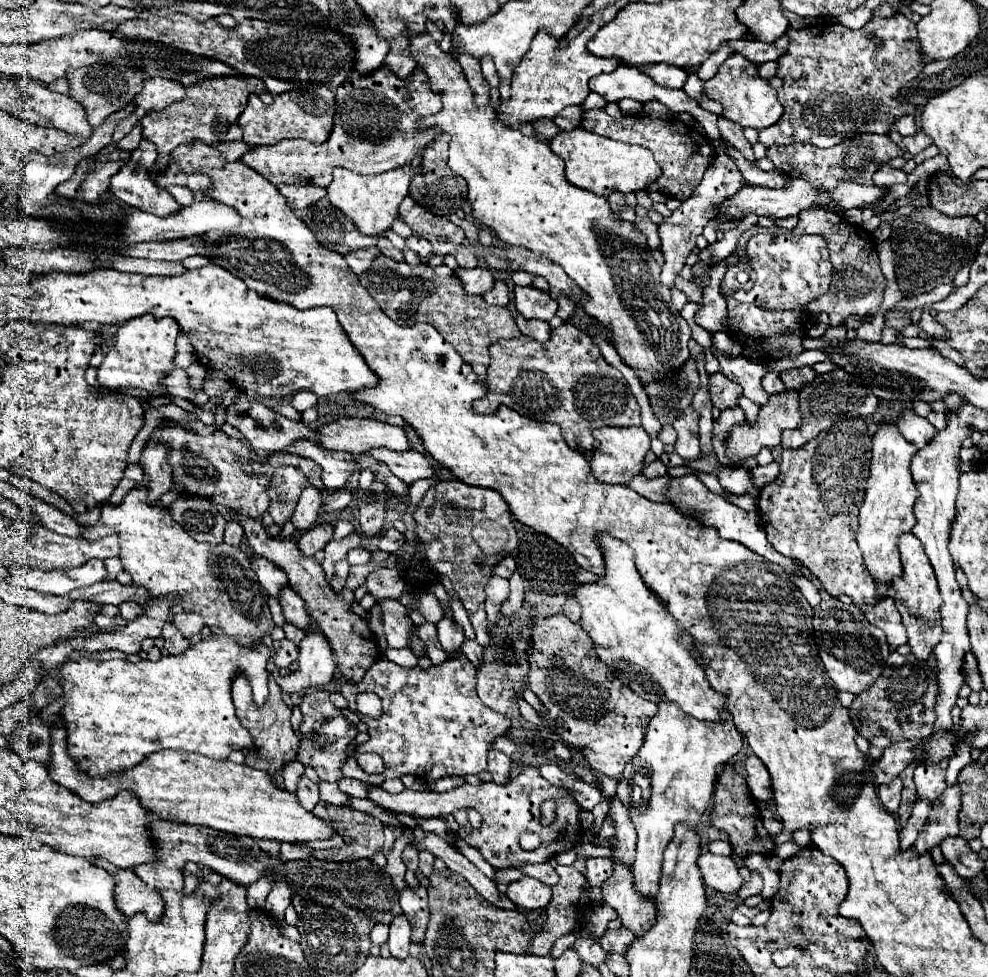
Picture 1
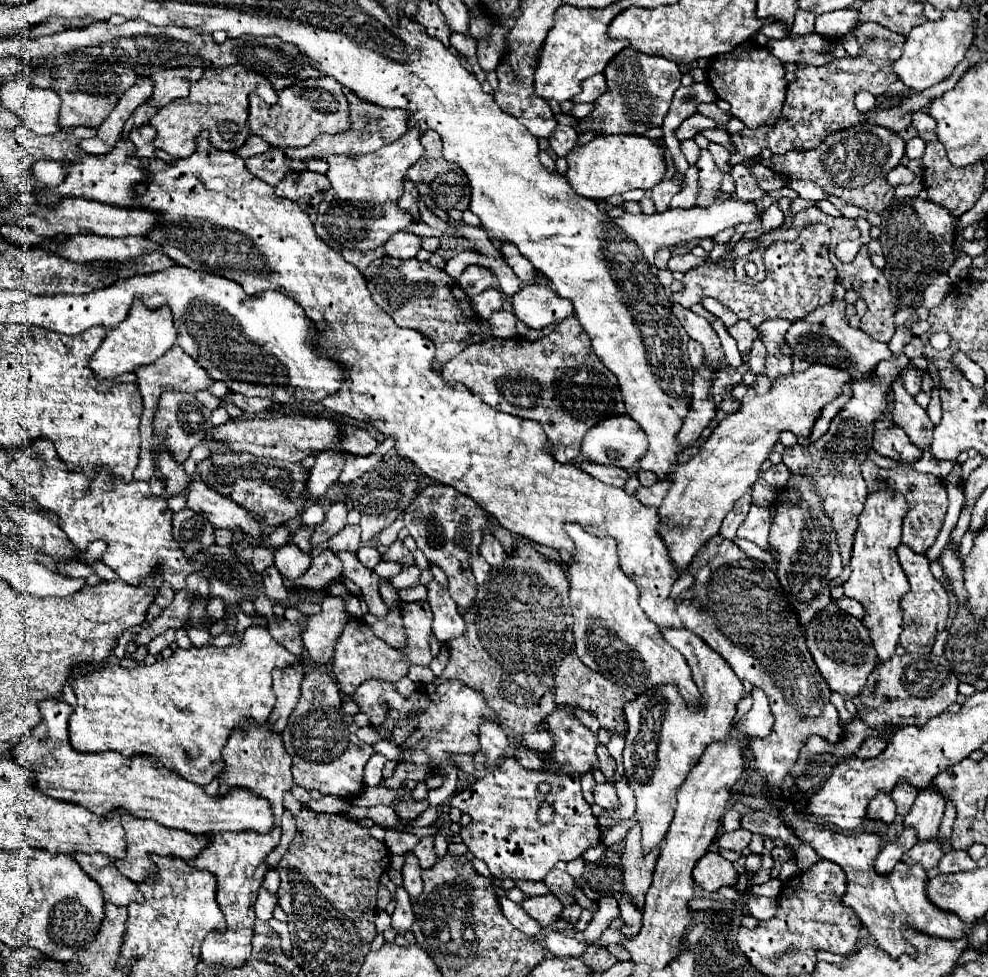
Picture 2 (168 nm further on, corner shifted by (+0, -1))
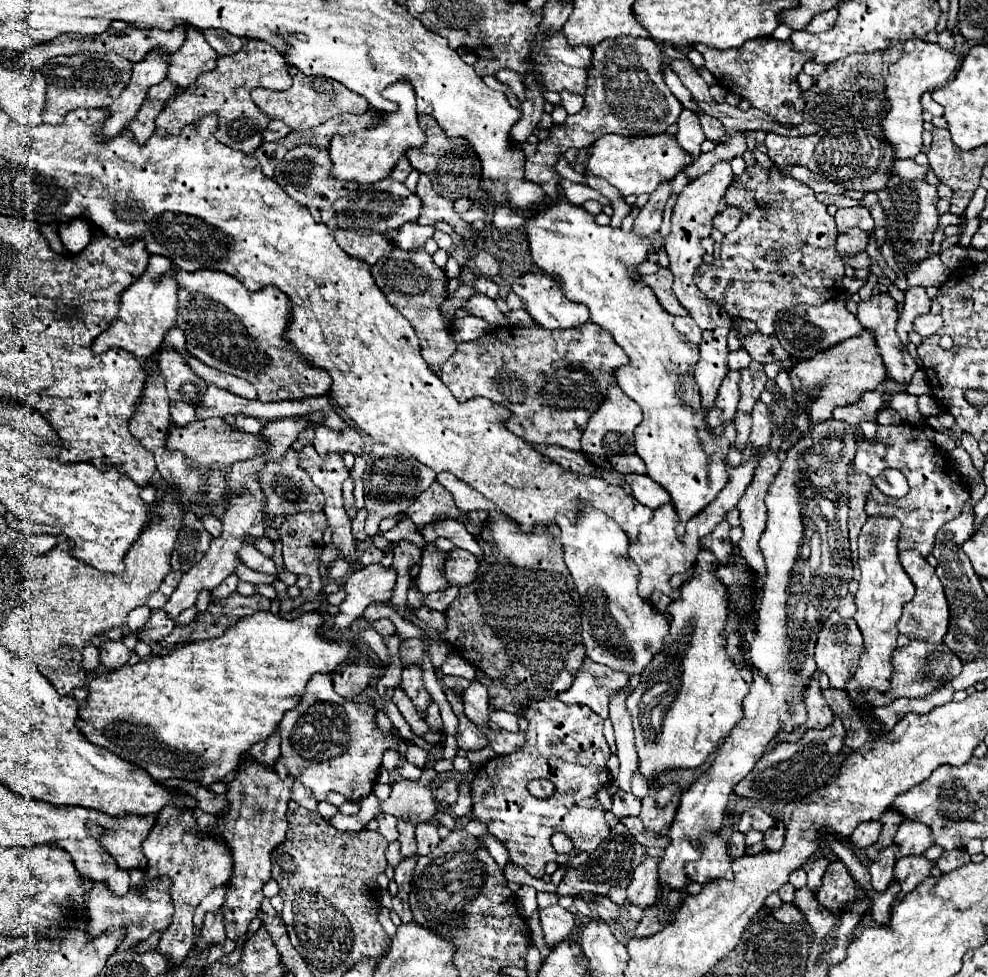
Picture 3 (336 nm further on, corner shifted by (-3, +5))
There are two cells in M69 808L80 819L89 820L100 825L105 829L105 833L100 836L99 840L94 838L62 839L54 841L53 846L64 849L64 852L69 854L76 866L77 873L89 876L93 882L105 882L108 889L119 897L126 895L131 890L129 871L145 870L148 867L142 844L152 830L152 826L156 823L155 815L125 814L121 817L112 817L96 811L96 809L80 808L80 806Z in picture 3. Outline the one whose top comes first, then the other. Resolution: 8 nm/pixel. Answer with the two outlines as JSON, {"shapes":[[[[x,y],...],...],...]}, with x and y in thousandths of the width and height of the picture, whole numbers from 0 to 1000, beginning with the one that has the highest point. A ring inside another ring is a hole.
{"shapes":[[[[72,825],[70,827],[81,838],[93,840],[95,843],[99,843],[106,849],[106,853],[100,859],[101,865],[114,877],[114,881],[117,881],[121,889],[126,889],[127,892],[149,889],[150,881],[146,876],[144,864],[154,850],[154,845],[158,842],[157,834],[142,835],[138,833],[127,833],[127,835],[122,836],[113,836],[97,830],[97,828],[81,827],[81,825]]],[[[63,859],[55,861],[54,866],[65,869],[73,878],[78,894],[86,895],[94,903],[106,903],[109,910],[123,918],[133,911],[131,892],[121,889],[109,872],[103,868],[100,860]]]]}

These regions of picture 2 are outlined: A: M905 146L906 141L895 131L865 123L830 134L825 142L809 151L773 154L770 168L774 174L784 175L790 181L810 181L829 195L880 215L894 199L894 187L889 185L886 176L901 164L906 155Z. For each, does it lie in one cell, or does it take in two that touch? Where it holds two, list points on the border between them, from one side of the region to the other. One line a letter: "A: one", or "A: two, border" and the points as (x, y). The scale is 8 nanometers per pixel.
A: one

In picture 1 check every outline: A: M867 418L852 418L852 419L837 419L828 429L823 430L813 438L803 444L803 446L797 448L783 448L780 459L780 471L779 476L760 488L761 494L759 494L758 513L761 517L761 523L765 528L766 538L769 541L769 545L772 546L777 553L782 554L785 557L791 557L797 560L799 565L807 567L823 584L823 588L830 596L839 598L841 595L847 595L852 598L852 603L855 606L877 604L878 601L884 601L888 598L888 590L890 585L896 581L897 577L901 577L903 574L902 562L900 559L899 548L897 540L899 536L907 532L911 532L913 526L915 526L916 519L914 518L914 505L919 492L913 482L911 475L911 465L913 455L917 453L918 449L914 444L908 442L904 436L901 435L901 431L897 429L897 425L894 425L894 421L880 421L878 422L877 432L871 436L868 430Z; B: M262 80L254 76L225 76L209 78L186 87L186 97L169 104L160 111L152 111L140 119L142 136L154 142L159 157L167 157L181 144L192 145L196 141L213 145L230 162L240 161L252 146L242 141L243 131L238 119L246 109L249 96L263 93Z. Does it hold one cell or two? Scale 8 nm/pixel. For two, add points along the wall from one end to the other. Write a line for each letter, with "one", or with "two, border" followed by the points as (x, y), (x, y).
A: two, border (872, 436), (868, 475), (857, 510), (855, 540), (872, 578), (873, 595), (878, 600)
B: two, border (241, 140), (216, 142), (213, 145)

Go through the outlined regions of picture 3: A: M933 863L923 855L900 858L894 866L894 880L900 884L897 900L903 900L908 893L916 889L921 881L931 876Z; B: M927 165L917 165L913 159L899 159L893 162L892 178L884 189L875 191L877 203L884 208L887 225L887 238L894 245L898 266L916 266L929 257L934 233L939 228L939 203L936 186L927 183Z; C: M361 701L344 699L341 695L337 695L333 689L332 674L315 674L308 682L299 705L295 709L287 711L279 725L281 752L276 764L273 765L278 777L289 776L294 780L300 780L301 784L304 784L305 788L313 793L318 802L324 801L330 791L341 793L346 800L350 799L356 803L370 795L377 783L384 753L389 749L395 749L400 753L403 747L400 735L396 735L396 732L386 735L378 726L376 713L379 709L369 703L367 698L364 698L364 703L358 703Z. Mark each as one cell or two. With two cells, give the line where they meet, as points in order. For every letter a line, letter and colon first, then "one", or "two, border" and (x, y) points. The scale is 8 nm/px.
A: one
B: two, border (893, 174), (895, 173), (909, 179), (924, 180)
C: one

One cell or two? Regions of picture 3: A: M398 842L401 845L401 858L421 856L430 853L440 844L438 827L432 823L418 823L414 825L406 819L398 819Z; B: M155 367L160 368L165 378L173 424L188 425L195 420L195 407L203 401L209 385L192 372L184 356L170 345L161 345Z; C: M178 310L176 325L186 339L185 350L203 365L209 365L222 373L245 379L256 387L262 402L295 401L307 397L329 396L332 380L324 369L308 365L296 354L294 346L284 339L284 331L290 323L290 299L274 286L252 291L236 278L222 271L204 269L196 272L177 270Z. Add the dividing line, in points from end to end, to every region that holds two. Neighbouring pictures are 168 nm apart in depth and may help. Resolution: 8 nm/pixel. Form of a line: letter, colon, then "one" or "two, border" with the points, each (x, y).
A: two, border (415, 826), (415, 840), (416, 854)
B: one
C: one

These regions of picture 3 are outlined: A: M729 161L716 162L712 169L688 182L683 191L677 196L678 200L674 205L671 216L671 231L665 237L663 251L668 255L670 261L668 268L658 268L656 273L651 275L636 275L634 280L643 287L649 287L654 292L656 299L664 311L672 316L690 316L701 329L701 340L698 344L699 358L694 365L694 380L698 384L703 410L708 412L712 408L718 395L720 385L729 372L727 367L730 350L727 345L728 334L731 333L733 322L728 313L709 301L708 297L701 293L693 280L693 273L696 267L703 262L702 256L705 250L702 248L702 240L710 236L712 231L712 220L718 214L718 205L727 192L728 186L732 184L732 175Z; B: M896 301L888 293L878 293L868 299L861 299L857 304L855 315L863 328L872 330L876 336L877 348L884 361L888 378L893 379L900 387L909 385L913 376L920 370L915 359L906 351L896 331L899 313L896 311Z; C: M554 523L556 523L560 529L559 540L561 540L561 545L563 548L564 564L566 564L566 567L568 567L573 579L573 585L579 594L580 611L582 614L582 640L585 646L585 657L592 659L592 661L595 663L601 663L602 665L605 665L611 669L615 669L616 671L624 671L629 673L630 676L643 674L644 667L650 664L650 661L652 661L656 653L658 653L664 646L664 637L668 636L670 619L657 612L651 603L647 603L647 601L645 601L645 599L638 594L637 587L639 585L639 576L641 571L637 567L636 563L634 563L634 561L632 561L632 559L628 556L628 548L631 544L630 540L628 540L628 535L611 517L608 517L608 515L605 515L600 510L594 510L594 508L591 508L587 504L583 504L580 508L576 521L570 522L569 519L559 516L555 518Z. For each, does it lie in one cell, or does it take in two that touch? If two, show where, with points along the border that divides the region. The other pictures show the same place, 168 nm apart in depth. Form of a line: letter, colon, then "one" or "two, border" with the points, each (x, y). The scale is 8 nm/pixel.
A: two, border (668, 268), (672, 277), (671, 289), (673, 294), (688, 315)
B: one
C: one

